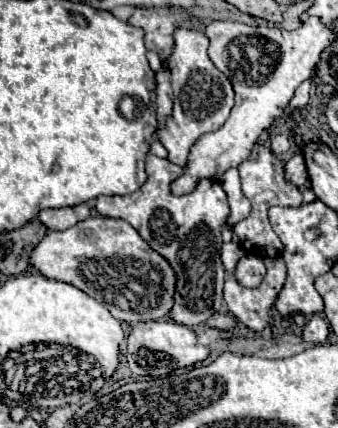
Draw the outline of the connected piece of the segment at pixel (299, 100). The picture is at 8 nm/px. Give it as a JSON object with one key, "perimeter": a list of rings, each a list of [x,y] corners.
{"perimeter":[[[312,74],[306,82],[302,82],[302,84],[296,88],[296,94],[294,94],[290,106],[284,110],[284,118],[288,118],[288,114],[290,114],[292,110],[296,110],[298,106],[304,106],[304,104],[308,102],[308,92],[310,92],[310,88],[312,88],[312,82],[316,82],[316,74]]]}

